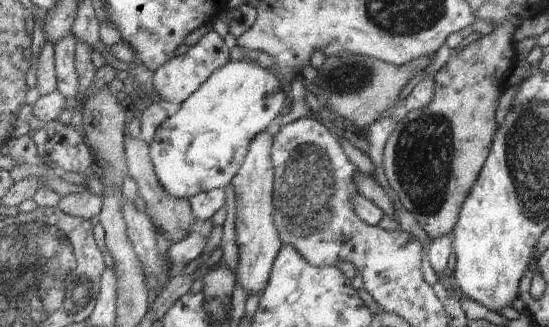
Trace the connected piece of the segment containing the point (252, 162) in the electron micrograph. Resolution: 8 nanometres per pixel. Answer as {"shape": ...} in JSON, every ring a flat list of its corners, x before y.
{"shape":[[268,131,260,132,249,147,248,155,231,185,235,192,235,233,239,262,236,275,248,295,263,293,271,277,273,265,283,248,279,229,275,224,275,165,272,159,274,137]]}

